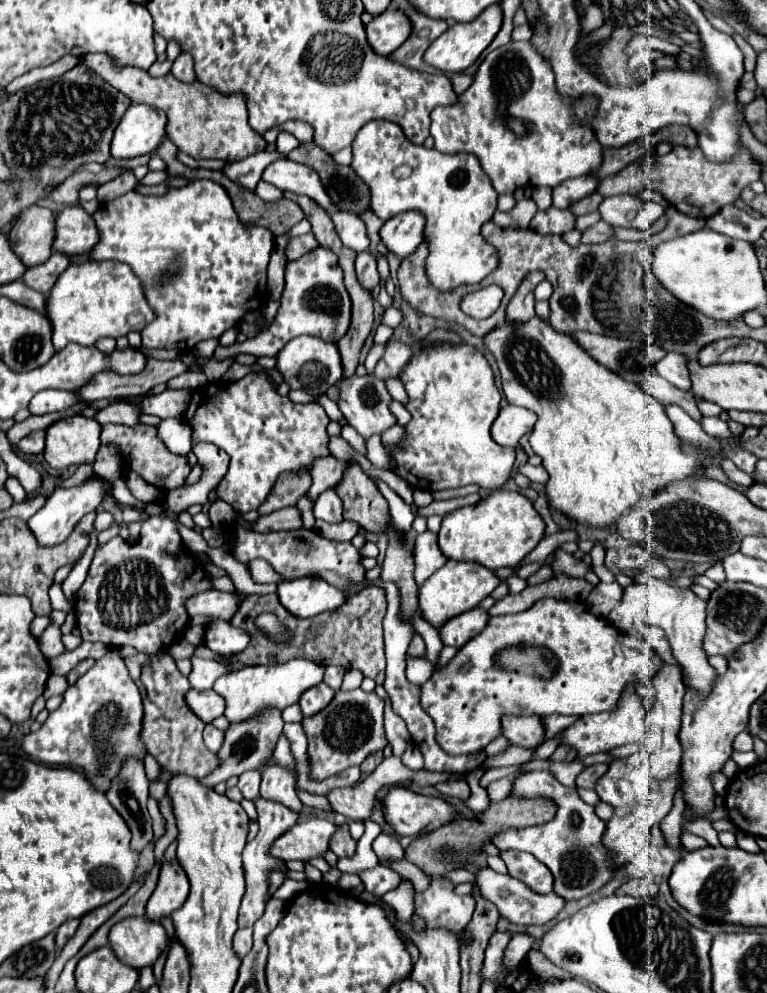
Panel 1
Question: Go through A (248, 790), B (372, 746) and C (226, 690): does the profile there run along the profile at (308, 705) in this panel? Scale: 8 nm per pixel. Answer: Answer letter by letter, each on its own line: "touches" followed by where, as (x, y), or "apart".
A: apart
B: touches (322, 708)
C: touches (307, 689)

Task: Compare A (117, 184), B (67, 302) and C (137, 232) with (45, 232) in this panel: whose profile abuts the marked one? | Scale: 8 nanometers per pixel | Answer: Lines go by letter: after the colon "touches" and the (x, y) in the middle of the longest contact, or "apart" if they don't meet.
A: apart
B: apart
C: apart

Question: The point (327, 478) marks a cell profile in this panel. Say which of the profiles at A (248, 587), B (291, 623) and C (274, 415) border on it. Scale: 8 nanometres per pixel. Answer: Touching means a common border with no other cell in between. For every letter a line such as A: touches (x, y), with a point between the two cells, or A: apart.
A: apart
B: apart
C: touches (317, 459)

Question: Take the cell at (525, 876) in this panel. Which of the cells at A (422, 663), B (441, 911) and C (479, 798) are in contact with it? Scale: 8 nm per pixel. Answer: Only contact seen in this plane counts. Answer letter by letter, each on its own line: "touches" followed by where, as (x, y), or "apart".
A: apart
B: apart
C: apart

